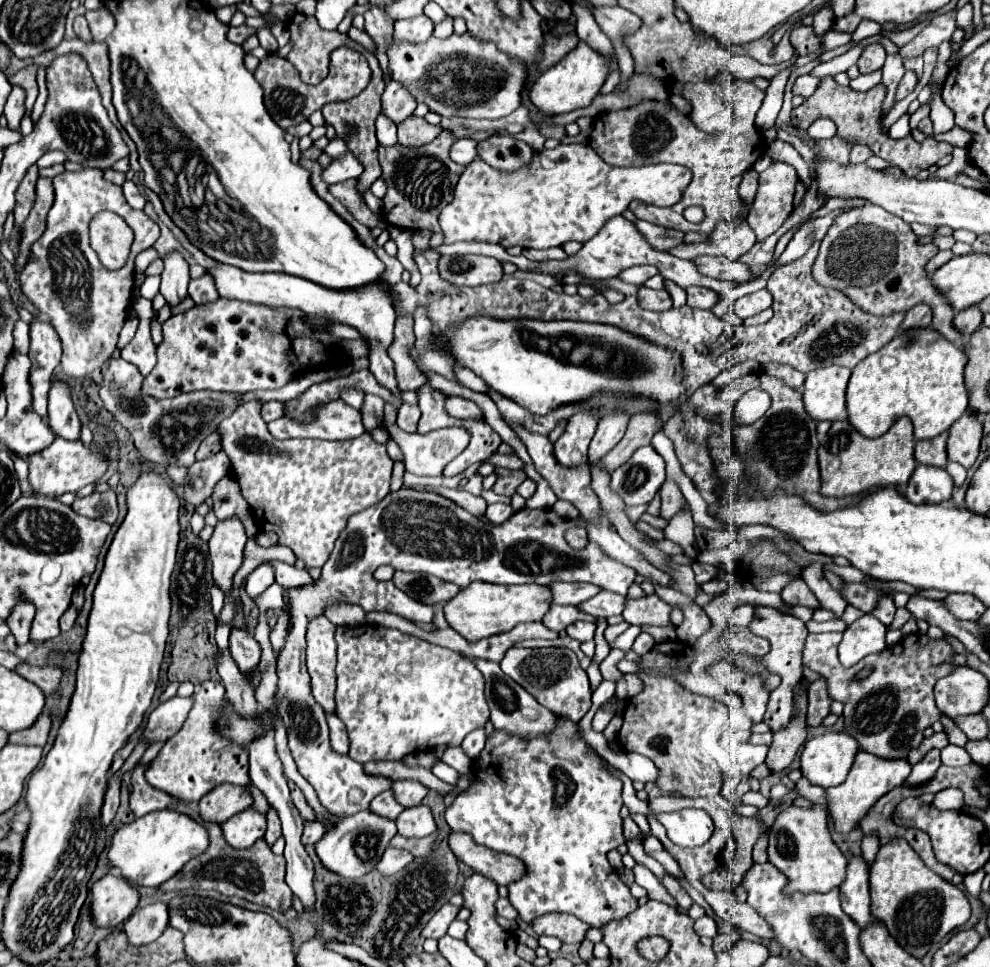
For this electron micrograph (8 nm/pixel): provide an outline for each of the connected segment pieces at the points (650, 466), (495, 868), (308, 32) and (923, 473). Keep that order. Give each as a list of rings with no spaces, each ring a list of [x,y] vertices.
[[[652,445],[640,447],[622,467],[612,471],[610,487],[626,505],[648,503],[666,479],[666,463]]]
[[[452,833],[450,837],[450,847],[458,859],[462,859],[466,865],[470,865],[476,873],[488,875],[492,881],[498,885],[508,885],[520,879],[522,875],[528,873],[524,861],[518,857],[500,853],[500,851],[490,851],[488,847],[476,845],[470,835],[464,833]]]
[[[296,13],[286,21],[286,27],[290,31],[290,53],[286,55],[286,59],[300,71],[300,79],[308,85],[318,85],[326,79],[328,75],[328,67],[330,67],[330,53],[338,47],[352,47],[352,39],[346,33],[340,31],[326,31],[318,25],[316,17],[312,15],[304,15],[304,13]]]
[[[916,465],[906,487],[906,499],[916,505],[938,505],[950,501],[952,489],[954,481],[944,469],[936,471],[936,467]]]

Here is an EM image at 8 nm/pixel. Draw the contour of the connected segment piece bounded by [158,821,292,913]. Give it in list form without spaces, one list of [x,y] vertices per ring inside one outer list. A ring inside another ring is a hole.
[[[204,821],[204,829],[210,835],[208,849],[196,859],[190,859],[182,867],[182,871],[178,871],[172,879],[162,883],[158,887],[160,891],[170,893],[170,891],[184,891],[184,889],[212,889],[228,897],[248,899],[256,905],[264,905],[280,913],[286,913],[292,907],[292,891],[284,881],[286,859],[284,855],[274,855],[264,837],[260,837],[250,849],[236,851],[228,847],[228,843],[224,843],[224,837],[220,835],[220,827]]]

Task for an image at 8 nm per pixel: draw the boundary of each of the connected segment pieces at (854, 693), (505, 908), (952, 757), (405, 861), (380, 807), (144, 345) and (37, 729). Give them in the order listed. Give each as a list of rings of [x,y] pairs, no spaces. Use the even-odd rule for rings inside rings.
[[[808,633],[802,649],[802,663],[820,673],[828,683],[834,701],[844,703],[844,733],[858,741],[858,749],[884,759],[906,759],[912,749],[924,741],[924,729],[940,719],[934,703],[934,683],[952,673],[952,647],[946,639],[932,641],[928,635],[916,633],[884,649],[880,655],[862,659],[858,667],[844,669],[838,661],[838,643],[842,633]],[[872,667],[866,679],[856,679],[864,669]]]
[[[499,898],[496,902],[496,911],[499,916],[509,920],[517,920],[518,912],[510,904],[507,898]]]
[[[948,745],[942,749],[942,765],[948,767],[962,767],[966,763],[970,763],[970,755],[966,753],[964,747],[956,747],[956,745]]]
[[[388,847],[386,853],[382,855],[380,863],[376,865],[376,869],[380,871],[382,877],[392,877],[392,875],[396,875],[398,871],[406,869],[410,863],[414,863],[414,859],[416,859],[416,857],[414,857],[410,851]]]
[[[388,789],[388,791],[380,793],[378,797],[374,797],[374,801],[370,803],[370,811],[374,811],[376,815],[384,815],[388,819],[396,819],[404,811],[404,807],[396,801],[394,791]]]
[[[138,299],[134,309],[140,315],[140,327],[134,339],[122,349],[122,359],[136,365],[142,375],[148,375],[156,365],[156,345],[150,339],[150,319],[152,319],[152,303],[146,299]]]
[[[42,713],[36,723],[24,731],[16,731],[16,733],[10,733],[8,737],[8,743],[18,743],[18,745],[38,745],[38,747],[44,747],[46,739],[48,739],[48,731],[50,731],[50,715]]]

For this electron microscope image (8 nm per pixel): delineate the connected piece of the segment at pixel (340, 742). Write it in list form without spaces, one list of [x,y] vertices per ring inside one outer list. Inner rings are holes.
[[[326,713],[326,721],[328,721],[328,727],[330,727],[332,749],[338,751],[338,753],[346,753],[348,745],[350,745],[350,739],[348,739],[348,733],[346,733],[346,725],[334,713]]]

